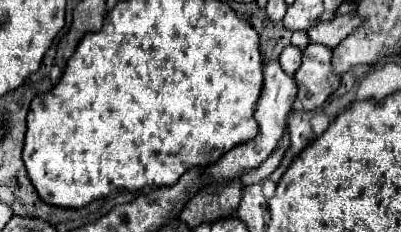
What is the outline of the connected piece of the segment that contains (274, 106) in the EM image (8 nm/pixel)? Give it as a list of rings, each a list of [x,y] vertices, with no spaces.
[[[270,60],[270,62],[264,62],[264,84],[262,84],[262,92],[260,92],[260,98],[258,98],[258,104],[256,104],[256,122],[260,124],[260,132],[256,134],[256,138],[232,148],[230,152],[226,152],[216,164],[210,164],[206,168],[208,180],[212,180],[212,184],[218,184],[218,182],[226,182],[226,180],[232,180],[236,174],[242,174],[242,172],[248,172],[250,168],[256,168],[258,164],[262,164],[270,152],[278,146],[282,134],[284,134],[284,128],[286,128],[286,118],[292,110],[292,104],[296,100],[296,82],[292,76],[288,76],[280,62],[278,60]]]

